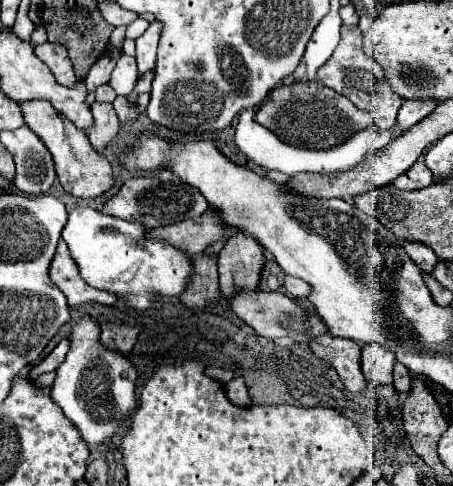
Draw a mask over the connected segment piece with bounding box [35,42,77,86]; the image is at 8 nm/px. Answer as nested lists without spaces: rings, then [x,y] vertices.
[[[45,42],[41,46],[35,46],[35,56],[39,60],[43,60],[49,70],[53,72],[55,80],[63,86],[73,86],[77,82],[71,60],[67,56],[67,50],[63,44],[53,44],[53,42]]]

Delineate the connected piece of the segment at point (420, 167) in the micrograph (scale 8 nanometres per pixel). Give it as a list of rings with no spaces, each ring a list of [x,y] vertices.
[[[415,162],[405,174],[395,178],[393,184],[399,186],[401,190],[419,190],[433,184],[433,174],[425,162]]]

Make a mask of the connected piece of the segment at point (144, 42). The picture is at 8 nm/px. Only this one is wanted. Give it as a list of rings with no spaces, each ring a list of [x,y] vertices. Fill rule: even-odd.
[[[159,20],[151,22],[151,26],[137,38],[137,66],[139,74],[151,70],[155,66],[157,58],[157,42],[163,26],[159,26]]]

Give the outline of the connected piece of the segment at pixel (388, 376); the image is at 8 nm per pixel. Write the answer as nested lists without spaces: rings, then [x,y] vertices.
[[[365,344],[363,346],[363,372],[367,382],[375,384],[393,384],[393,364],[395,354],[385,350],[379,344]]]

